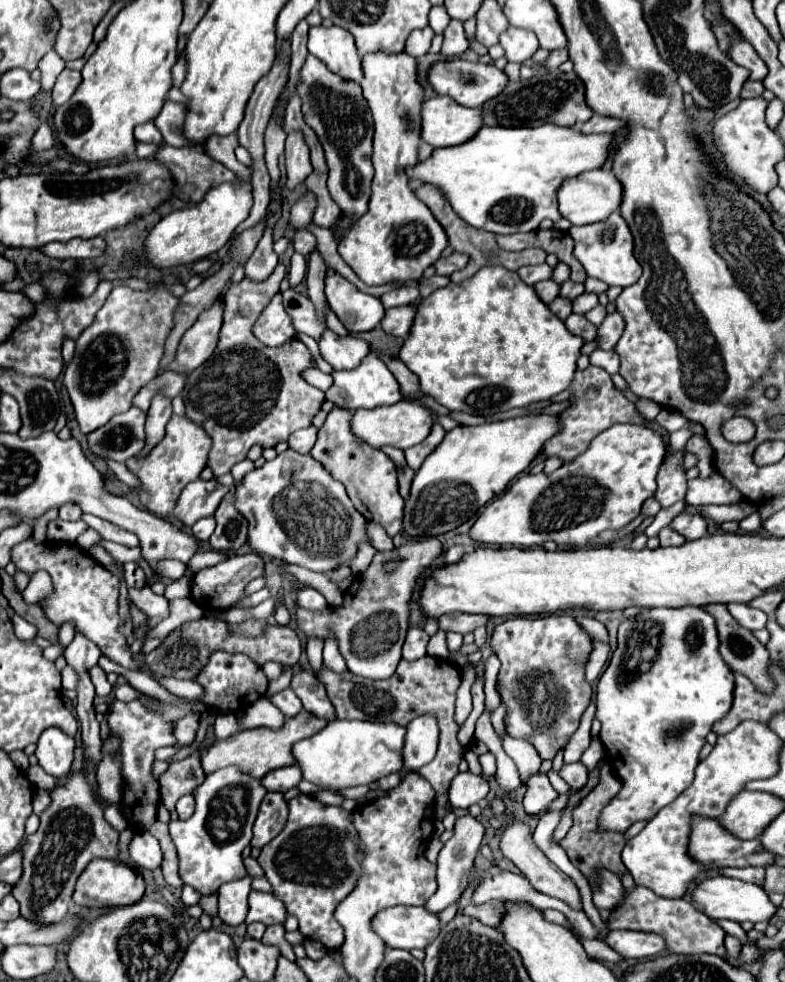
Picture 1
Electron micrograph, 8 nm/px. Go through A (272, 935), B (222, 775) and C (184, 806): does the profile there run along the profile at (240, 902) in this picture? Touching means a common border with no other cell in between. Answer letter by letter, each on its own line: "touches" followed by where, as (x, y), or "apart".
A: apart
B: touches (229, 881)
C: apart

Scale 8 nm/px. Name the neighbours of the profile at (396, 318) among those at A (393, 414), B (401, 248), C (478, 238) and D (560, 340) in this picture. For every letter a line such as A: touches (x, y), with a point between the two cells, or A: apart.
A: apart
B: apart
C: apart
D: touches (411, 323)

